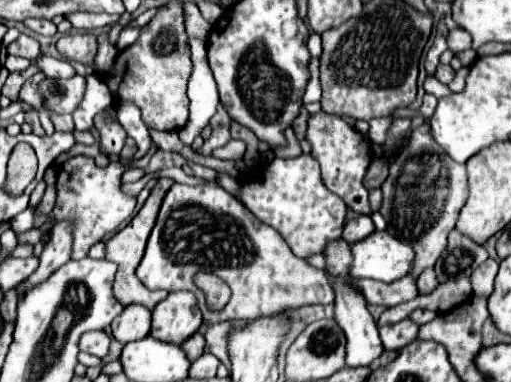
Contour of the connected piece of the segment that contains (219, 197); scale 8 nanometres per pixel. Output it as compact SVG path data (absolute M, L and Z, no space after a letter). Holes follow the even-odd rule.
M216 181L200 187L182 183L174 183L170 187L136 275L152 291L192 291L204 323L222 323L232 319L250 321L310 303L334 303L334 291L328 275L292 255L288 243L284 243L278 231L260 223ZM202 269L218 275L232 289L232 297L220 313L212 313L206 307L204 293L196 291L192 277Z

